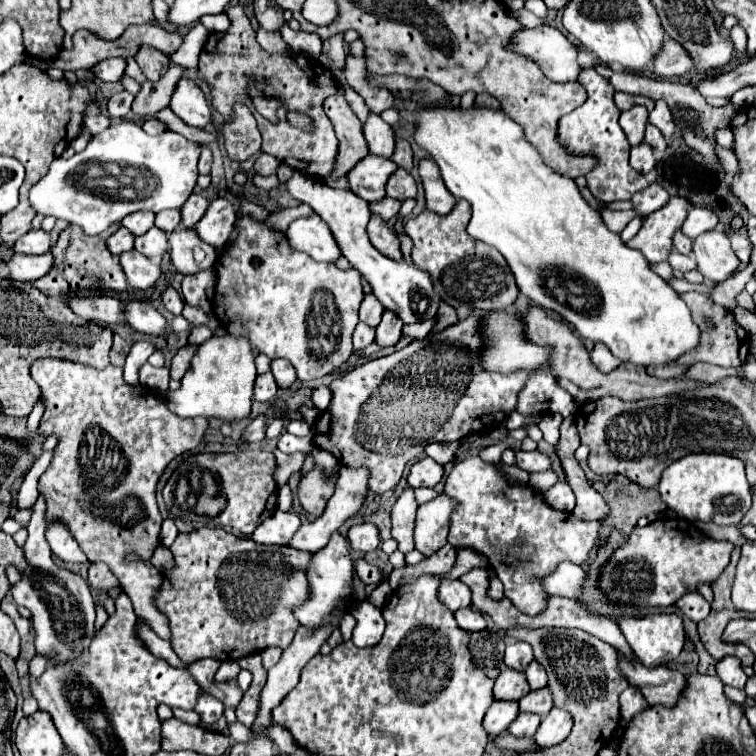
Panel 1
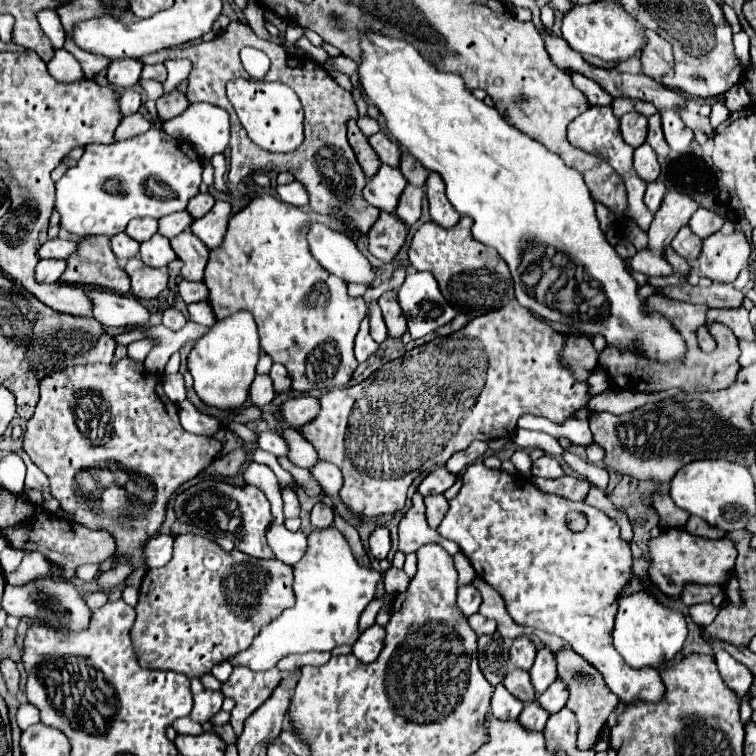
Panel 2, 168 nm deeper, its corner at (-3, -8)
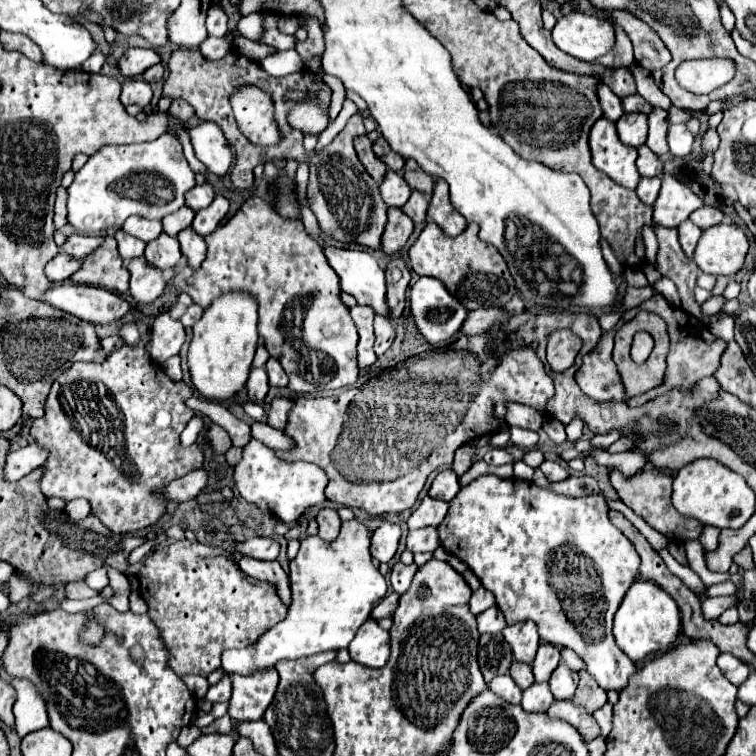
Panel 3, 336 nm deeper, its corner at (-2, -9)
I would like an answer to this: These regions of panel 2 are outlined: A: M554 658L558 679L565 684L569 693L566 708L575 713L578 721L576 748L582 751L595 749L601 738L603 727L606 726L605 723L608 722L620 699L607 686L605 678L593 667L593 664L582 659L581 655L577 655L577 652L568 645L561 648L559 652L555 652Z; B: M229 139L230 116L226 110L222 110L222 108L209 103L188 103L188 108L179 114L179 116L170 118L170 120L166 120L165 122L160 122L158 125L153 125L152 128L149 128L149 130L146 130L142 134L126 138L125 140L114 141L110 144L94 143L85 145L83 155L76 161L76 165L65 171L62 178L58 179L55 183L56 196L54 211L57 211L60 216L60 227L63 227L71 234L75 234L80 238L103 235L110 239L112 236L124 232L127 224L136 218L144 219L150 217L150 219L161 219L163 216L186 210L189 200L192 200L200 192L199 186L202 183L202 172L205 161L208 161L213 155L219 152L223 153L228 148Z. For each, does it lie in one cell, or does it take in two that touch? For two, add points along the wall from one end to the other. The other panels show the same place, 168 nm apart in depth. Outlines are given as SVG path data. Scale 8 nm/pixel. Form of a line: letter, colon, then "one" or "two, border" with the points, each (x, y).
A: one
B: two, border (158, 125), (167, 133), (184, 140), (205, 160)

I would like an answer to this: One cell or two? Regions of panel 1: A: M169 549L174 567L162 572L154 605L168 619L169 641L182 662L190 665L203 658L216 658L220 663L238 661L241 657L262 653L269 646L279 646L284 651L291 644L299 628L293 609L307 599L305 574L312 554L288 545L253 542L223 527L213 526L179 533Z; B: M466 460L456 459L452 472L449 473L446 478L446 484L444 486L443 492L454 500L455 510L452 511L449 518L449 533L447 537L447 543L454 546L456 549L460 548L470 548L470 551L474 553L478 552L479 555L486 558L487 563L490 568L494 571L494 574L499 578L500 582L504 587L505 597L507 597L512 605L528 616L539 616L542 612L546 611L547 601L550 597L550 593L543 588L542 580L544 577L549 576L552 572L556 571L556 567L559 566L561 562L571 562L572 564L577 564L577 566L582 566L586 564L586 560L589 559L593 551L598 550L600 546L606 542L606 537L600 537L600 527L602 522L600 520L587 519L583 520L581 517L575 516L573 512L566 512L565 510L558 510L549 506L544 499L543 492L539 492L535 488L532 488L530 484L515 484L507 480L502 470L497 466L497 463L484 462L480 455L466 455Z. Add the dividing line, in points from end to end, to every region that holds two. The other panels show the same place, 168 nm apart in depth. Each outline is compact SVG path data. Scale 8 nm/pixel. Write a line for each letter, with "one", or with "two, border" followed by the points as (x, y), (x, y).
A: one
B: one

